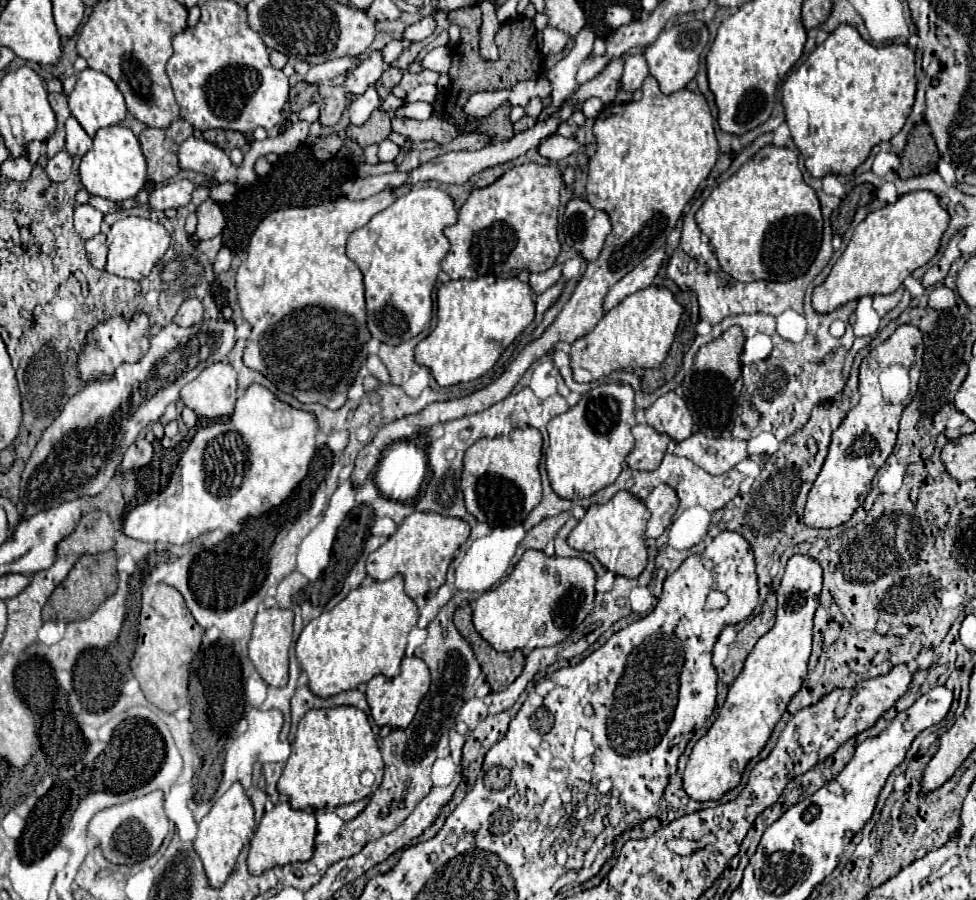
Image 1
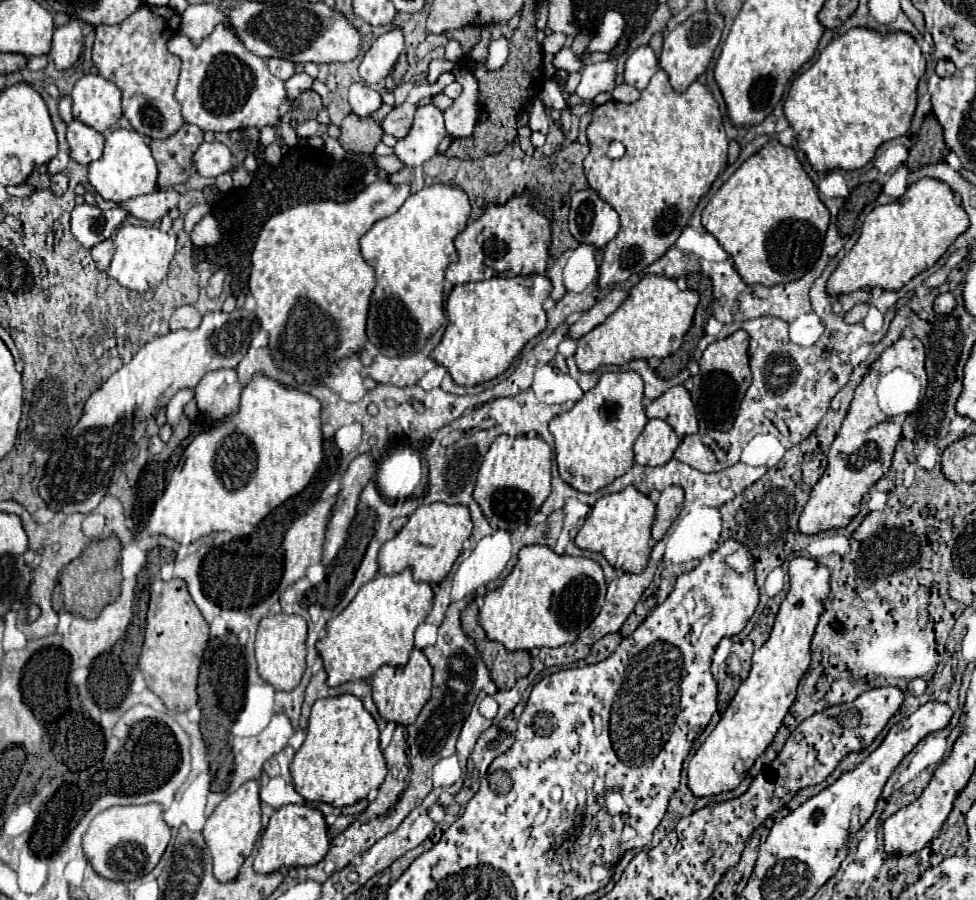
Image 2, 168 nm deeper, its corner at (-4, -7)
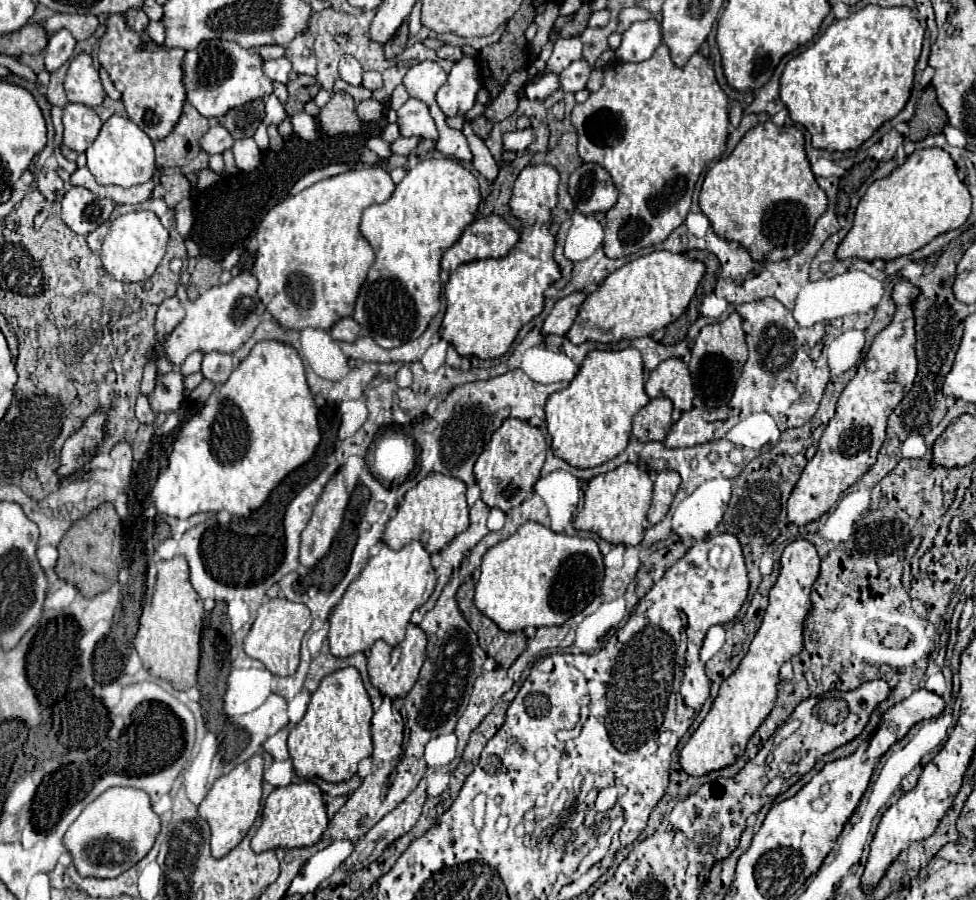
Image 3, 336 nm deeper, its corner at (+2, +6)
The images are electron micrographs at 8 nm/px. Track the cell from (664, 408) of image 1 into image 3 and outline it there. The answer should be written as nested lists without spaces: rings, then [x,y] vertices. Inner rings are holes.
[[[680,357],[662,361],[646,381],[648,397],[668,397],[676,409],[690,411],[694,399],[694,387],[688,365]]]

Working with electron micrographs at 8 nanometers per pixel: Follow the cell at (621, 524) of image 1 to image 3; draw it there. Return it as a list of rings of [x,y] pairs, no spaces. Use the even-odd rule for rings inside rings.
[[[622,463],[620,467],[596,475],[588,481],[584,493],[584,507],[574,519],[574,527],[582,531],[592,531],[600,535],[608,543],[624,543],[624,545],[638,545],[644,537],[646,529],[646,513],[652,501],[652,479],[648,471],[634,465]]]

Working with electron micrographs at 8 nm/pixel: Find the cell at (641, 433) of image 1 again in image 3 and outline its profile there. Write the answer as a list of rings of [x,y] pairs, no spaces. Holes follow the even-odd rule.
[[[656,397],[656,399],[650,399],[648,405],[644,405],[636,417],[634,417],[634,423],[632,423],[632,435],[638,439],[638,441],[664,441],[670,425],[672,425],[672,401],[668,397]]]

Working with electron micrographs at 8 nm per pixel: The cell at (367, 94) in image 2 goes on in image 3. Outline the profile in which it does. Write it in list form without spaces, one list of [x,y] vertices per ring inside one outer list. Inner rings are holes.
[[[342,55],[340,59],[340,79],[344,79],[350,85],[360,85],[362,83],[362,67],[352,55]]]

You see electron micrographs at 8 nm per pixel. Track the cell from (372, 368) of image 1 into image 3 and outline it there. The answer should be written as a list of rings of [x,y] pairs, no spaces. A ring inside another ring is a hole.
[[[344,317],[332,325],[328,335],[336,341],[356,341],[360,337],[360,325],[352,317]]]

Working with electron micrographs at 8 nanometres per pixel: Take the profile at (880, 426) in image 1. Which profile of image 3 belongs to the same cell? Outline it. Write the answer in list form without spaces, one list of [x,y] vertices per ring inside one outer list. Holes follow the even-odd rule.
[[[900,281],[892,289],[896,313],[888,327],[884,327],[872,341],[866,357],[858,365],[858,373],[846,385],[836,403],[836,413],[824,429],[816,455],[804,467],[794,491],[788,497],[788,521],[798,527],[820,519],[840,495],[854,485],[874,463],[886,437],[886,419],[902,401],[906,389],[916,377],[916,335],[914,335],[914,301],[918,287],[910,281]],[[898,373],[898,383],[890,381]]]

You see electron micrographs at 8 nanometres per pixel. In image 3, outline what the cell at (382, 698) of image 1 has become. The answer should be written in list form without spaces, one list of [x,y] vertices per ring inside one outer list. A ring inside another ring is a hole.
[[[408,625],[404,641],[396,647],[390,647],[386,641],[376,641],[368,655],[368,675],[370,683],[388,697],[404,697],[418,679],[418,671],[426,659],[426,633],[418,625]]]

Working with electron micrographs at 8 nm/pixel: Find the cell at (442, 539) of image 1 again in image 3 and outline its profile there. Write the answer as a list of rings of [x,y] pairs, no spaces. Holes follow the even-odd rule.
[[[428,473],[420,483],[416,483],[404,495],[404,503],[398,507],[394,519],[388,521],[382,541],[390,549],[402,549],[410,541],[420,541],[428,553],[444,549],[458,533],[466,531],[470,525],[466,485],[456,477],[446,477],[442,473]]]

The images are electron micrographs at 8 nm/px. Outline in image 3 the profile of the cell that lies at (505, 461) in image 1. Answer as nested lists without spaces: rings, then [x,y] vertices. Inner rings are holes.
[[[506,419],[502,427],[492,435],[482,455],[474,465],[476,483],[482,489],[482,501],[488,507],[498,507],[504,513],[518,507],[534,493],[534,483],[540,477],[546,459],[546,439],[538,427],[532,427],[522,419]]]

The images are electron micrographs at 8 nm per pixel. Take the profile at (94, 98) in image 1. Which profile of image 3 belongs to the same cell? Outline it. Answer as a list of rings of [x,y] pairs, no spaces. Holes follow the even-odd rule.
[[[80,53],[70,61],[64,85],[70,103],[98,107],[106,97],[100,83],[100,75],[94,69],[92,57],[88,53]]]

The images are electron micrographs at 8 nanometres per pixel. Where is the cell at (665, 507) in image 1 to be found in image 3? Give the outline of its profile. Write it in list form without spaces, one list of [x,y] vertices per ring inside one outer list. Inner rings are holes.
[[[662,471],[656,475],[656,481],[654,481],[654,497],[652,497],[652,505],[650,505],[650,511],[648,511],[648,521],[650,525],[656,525],[660,523],[668,509],[670,509],[670,503],[676,495],[680,487],[680,477],[678,473],[674,471]]]

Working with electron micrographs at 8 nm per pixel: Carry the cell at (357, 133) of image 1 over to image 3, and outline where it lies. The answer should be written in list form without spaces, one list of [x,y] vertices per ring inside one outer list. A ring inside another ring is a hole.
[[[334,93],[332,99],[320,109],[320,129],[330,137],[342,133],[358,133],[362,121],[356,117],[354,107],[354,99],[348,93]]]

